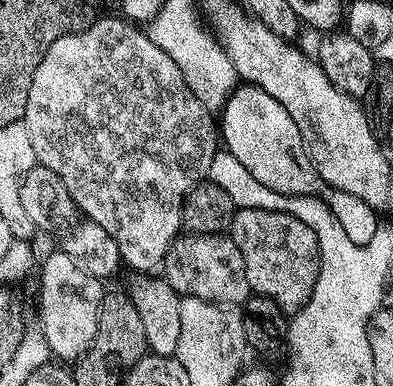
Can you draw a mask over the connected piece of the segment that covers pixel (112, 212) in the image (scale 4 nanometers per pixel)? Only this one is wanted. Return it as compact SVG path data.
M117 18L118 20L102 20L95 19L93 24L88 26L88 30L77 32L76 34L68 34L64 38L56 38L56 42L52 42L52 46L48 46L48 50L40 58L40 66L36 66L36 74L32 74L32 87L28 89L28 106L26 113L23 114L21 121L28 128L29 141L35 151L35 158L41 167L52 170L62 179L64 186L68 186L68 194L72 194L75 209L82 213L87 219L90 219L100 226L104 226L104 230L108 230L108 234L112 234L112 238L116 242L116 246L120 250L123 261L128 265L131 264L134 270L142 274L150 274L155 271L154 267L161 265L165 261L170 244L183 231L182 227L182 203L186 200L186 195L198 184L203 183L207 179L210 167L212 166L212 158L220 151L220 132L216 127L215 117L200 102L200 98L196 98L196 94L192 94L192 90L188 90L188 82L184 82L184 74L180 74L180 66L176 66L176 62L172 62L172 58L168 58L168 54L164 54L164 50L160 50L160 46L156 46L156 42L152 42L149 35L145 31L142 32L141 27L135 26L126 18Z

